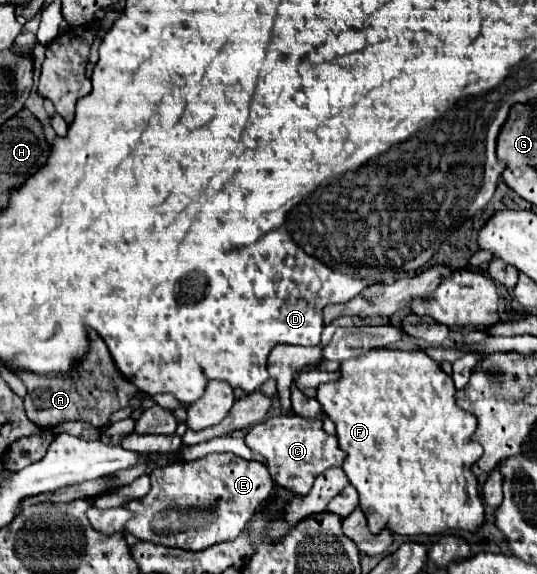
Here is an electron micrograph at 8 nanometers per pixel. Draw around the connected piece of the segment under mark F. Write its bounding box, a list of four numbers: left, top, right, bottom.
[317,349,483,535]

